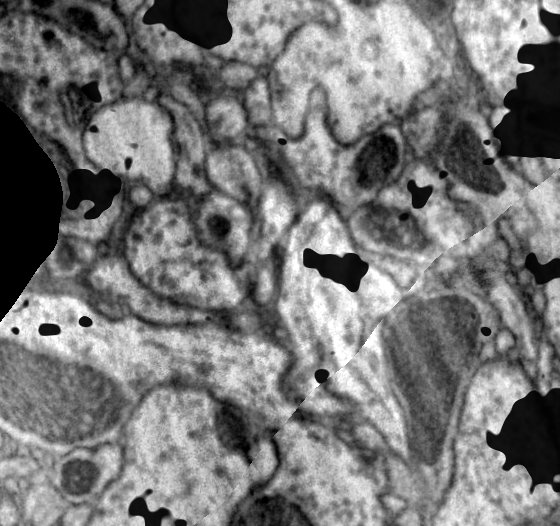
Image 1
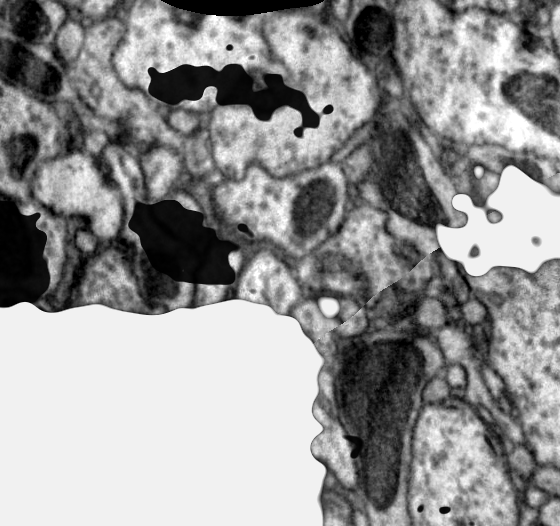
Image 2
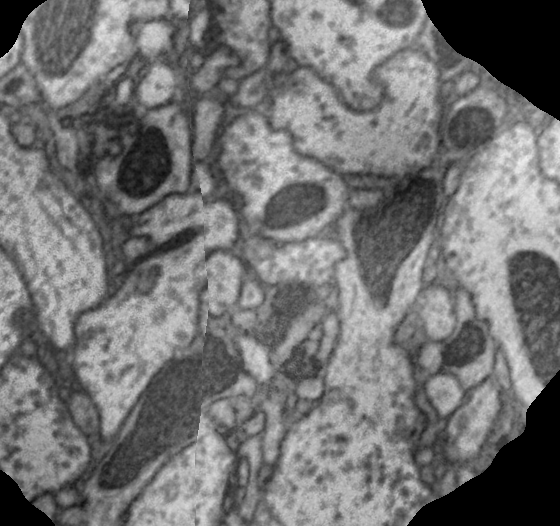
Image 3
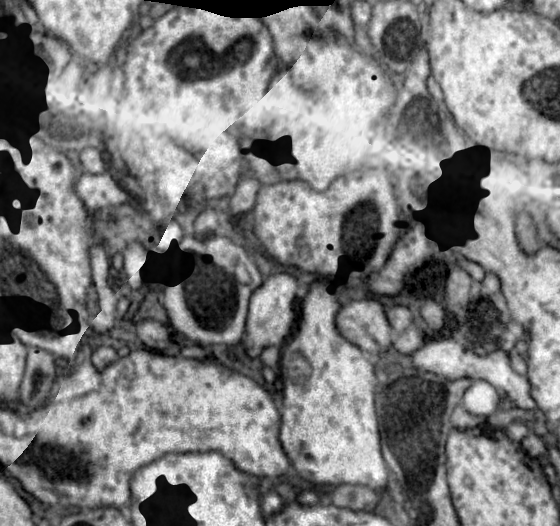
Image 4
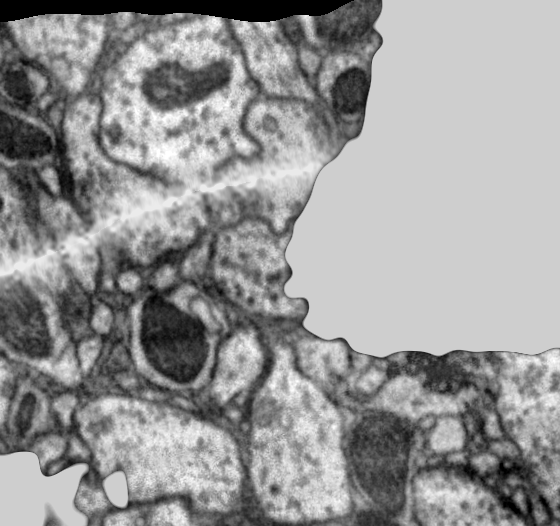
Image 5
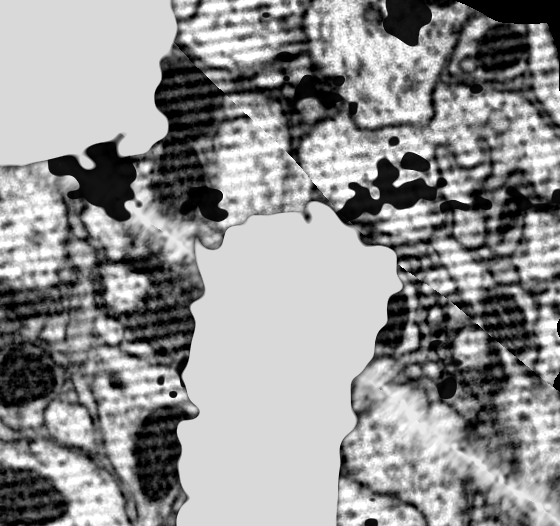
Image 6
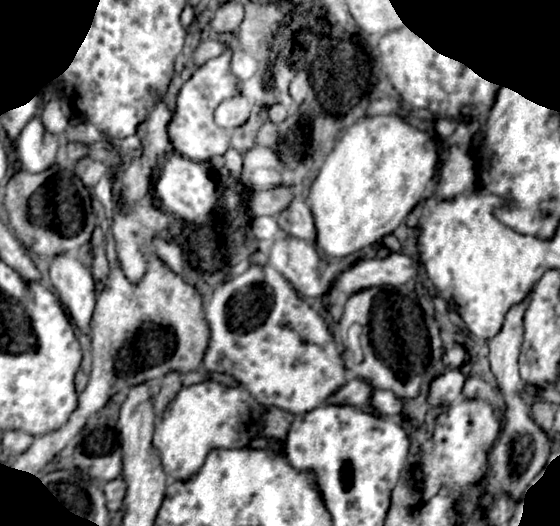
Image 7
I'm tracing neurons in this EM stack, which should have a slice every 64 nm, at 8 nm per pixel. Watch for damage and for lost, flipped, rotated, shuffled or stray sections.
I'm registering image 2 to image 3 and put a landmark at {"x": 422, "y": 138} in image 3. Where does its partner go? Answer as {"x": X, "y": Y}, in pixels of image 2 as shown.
{"x": 347, "y": 77}

